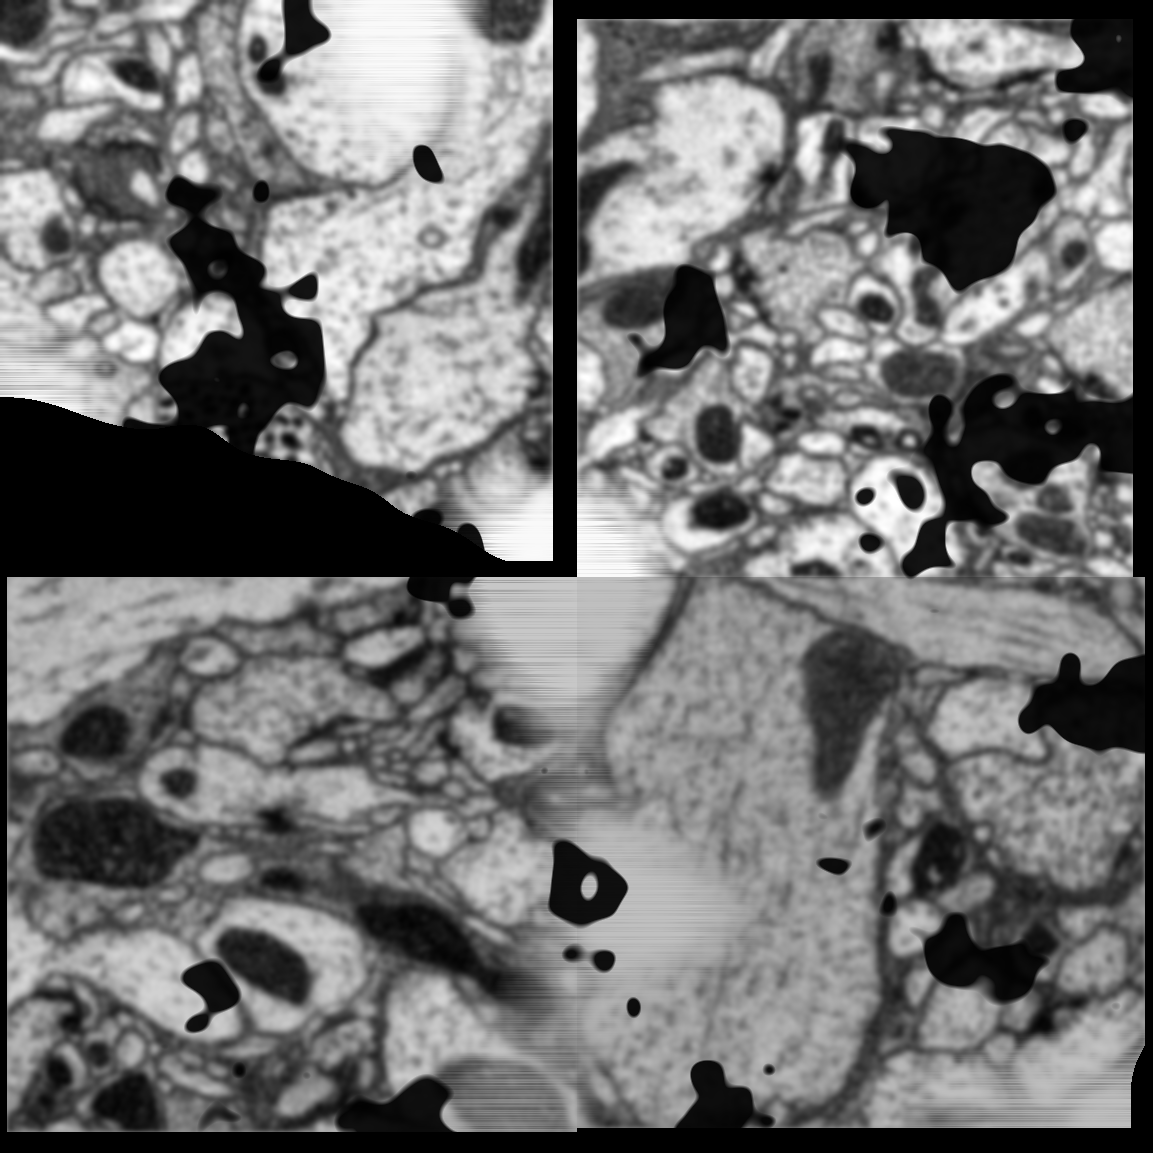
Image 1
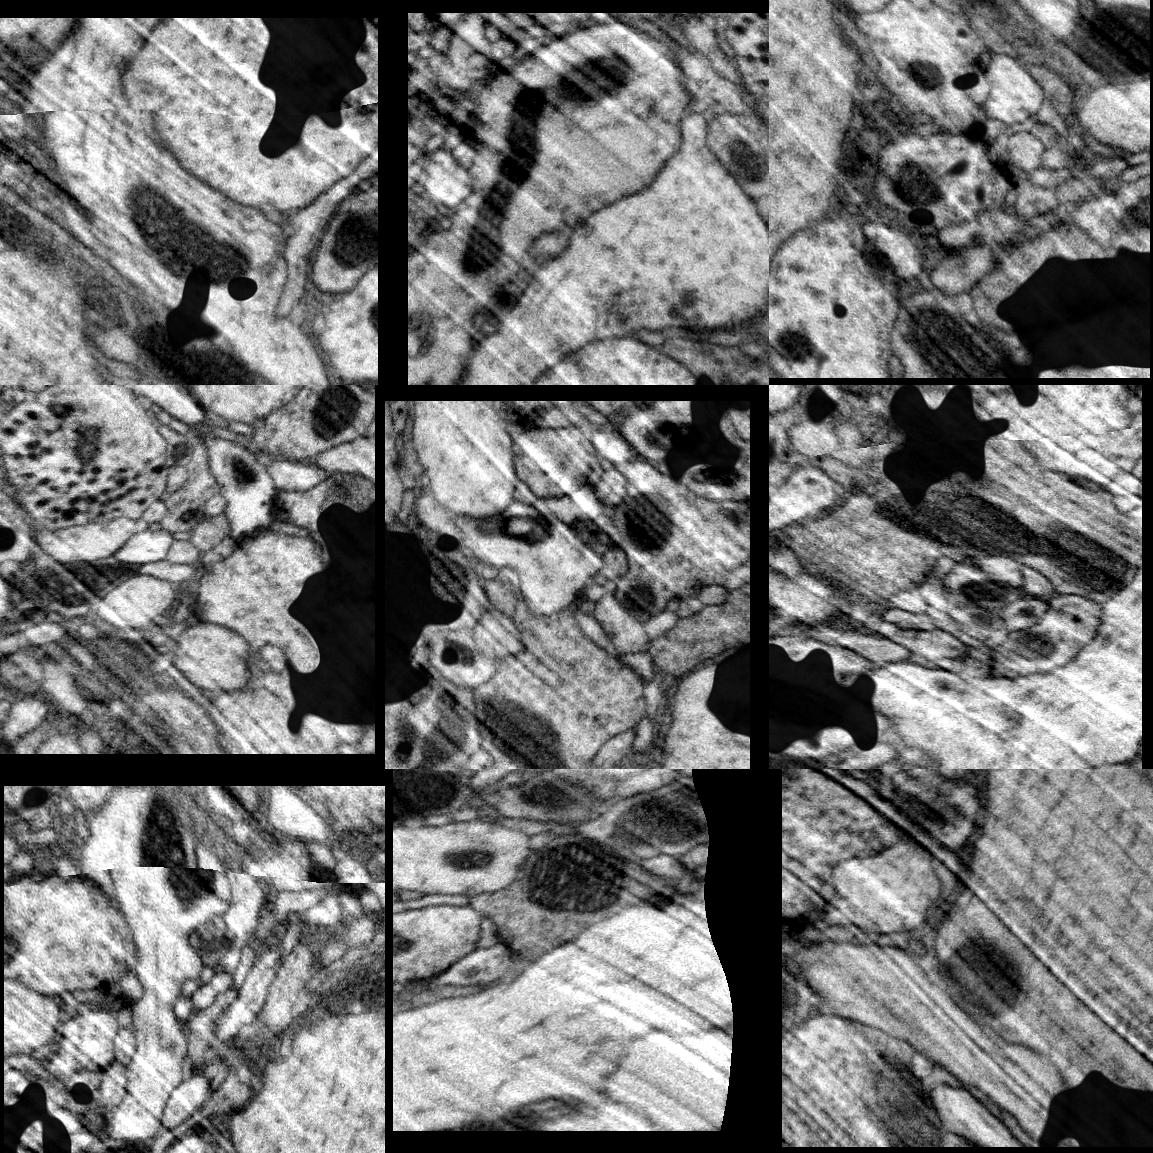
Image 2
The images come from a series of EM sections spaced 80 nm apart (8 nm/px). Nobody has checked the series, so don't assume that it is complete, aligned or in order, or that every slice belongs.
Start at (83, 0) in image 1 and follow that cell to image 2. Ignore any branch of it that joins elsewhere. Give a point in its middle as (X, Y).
(1003, 569)

